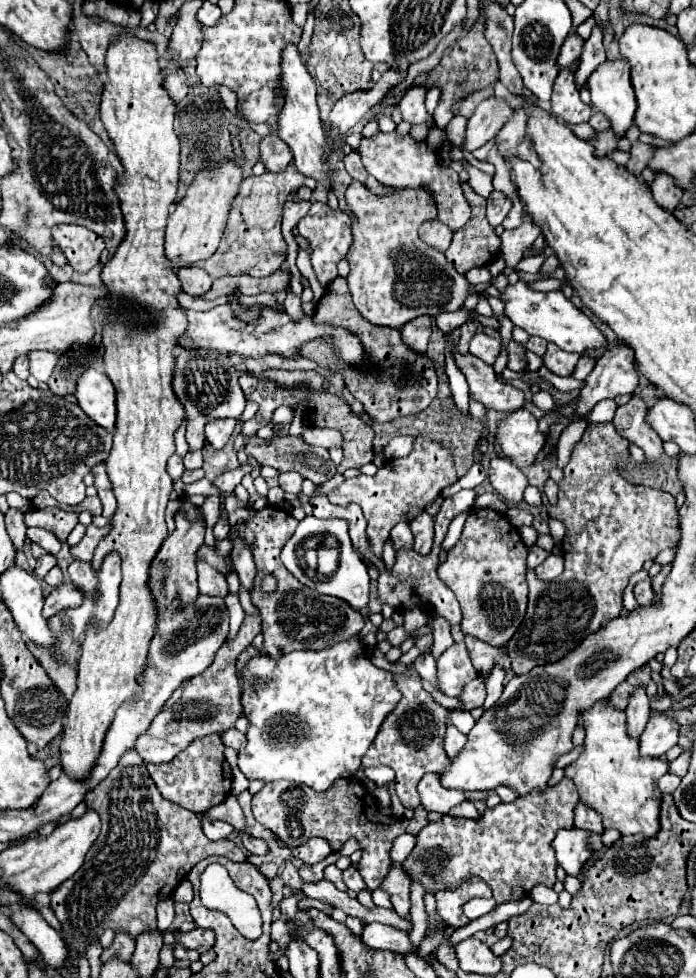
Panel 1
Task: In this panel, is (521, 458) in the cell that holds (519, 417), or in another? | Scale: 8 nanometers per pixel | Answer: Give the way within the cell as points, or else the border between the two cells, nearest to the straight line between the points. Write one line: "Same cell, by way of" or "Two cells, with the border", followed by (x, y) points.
Same cell, by way of (513, 449)

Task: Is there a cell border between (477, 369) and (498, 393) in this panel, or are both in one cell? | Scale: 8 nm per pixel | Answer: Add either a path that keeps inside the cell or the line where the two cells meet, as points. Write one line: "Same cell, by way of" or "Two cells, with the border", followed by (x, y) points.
Same cell, by way of (482, 387)

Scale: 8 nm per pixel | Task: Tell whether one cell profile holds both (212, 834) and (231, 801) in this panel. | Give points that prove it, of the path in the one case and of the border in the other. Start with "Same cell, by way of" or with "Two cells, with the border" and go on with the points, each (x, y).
Two cells, with the border (201, 818), (207, 817), (213, 821), (222, 820), (223, 822), (228, 822), (231, 826), (234, 826), (234, 830)

